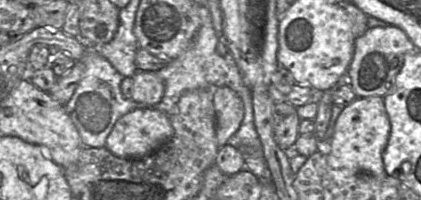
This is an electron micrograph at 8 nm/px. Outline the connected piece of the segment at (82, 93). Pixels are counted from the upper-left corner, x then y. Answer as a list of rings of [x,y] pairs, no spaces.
[[[86,48],[80,60],[85,72],[78,83],[71,99],[64,106],[67,114],[76,126],[84,146],[105,147],[106,139],[116,121],[130,111],[141,106],[123,96],[121,82],[124,78],[95,48]]]

